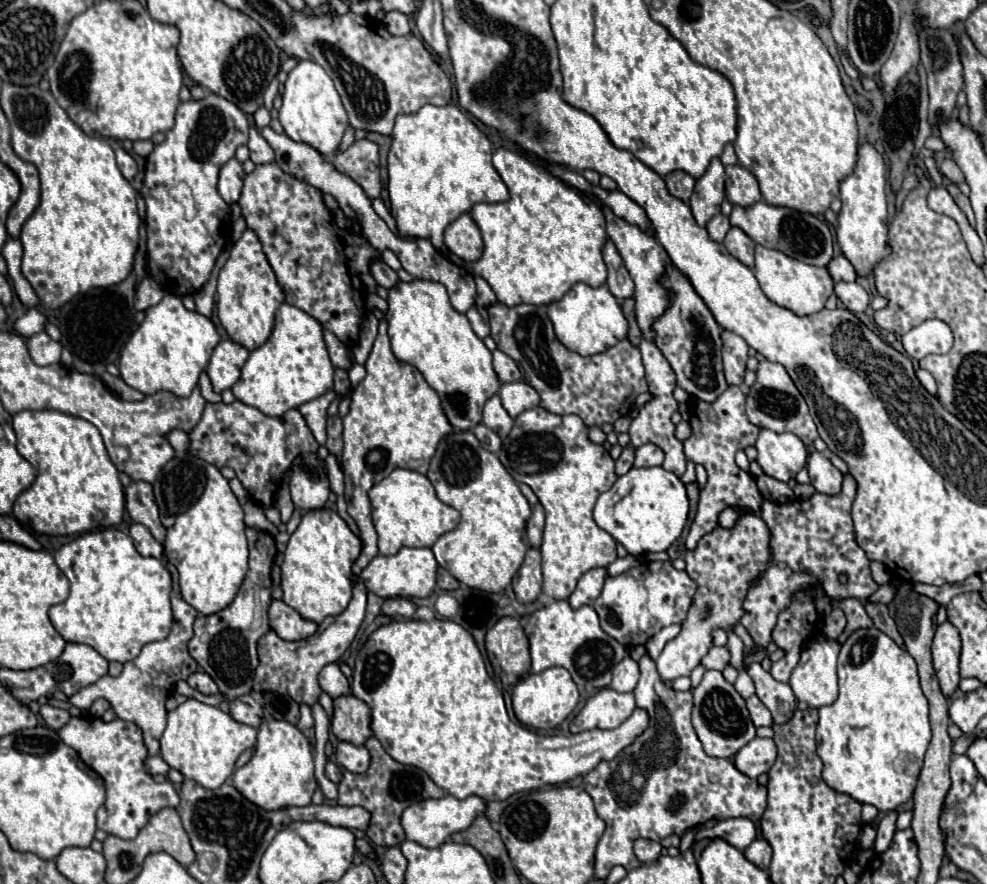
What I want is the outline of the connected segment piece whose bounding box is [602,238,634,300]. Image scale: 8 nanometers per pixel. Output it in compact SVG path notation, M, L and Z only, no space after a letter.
M608 238L604 248L602 248L602 256L604 256L604 264L608 268L608 290L618 298L618 300L624 300L624 298L630 298L634 294L634 282L624 266L624 260L622 256L618 254L618 248L616 244Z

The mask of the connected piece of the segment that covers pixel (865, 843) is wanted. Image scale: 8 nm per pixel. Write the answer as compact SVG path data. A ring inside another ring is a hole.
M866 824L865 826L863 826L858 836L860 847L862 849L872 848L875 838L876 830L872 826L870 826L870 824Z

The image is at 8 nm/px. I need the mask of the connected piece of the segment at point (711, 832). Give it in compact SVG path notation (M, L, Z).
M726 818L720 820L714 828L700 830L698 838L722 838L734 848L744 850L756 838L756 826L748 818Z

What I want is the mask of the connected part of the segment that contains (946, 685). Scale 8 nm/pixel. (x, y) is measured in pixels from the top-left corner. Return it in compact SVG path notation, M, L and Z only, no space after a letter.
M944 622L936 628L931 654L936 678L940 682L940 690L946 698L950 698L960 684L960 668L958 668L960 636L958 636L958 630L950 622Z

